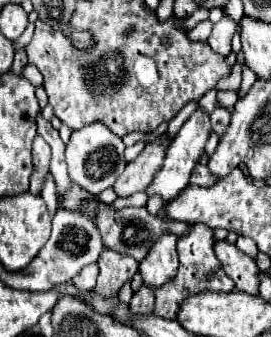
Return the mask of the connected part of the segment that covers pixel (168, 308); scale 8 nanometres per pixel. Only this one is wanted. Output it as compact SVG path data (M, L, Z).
M203 223L191 225L189 233L179 237L177 253L179 253L177 275L173 277L173 281L169 281L169 285L163 285L161 289L155 291L155 309L153 309L155 315L163 319L175 319L181 301L185 301L191 295L199 295L203 291L223 291L223 293L233 291L233 281L225 277L225 271L221 269L221 263L213 251L213 229L209 229Z

